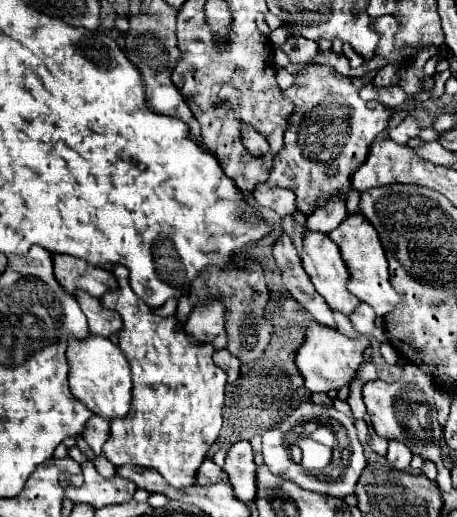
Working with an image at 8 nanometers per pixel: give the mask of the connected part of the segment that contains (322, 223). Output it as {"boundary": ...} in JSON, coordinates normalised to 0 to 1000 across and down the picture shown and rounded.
{"boundary":[[[746,373],[724,377],[724,385],[698,400],[685,416],[672,420],[667,443],[672,447],[729,447],[755,420],[759,420],[759,404],[755,404],[755,381]]]}

